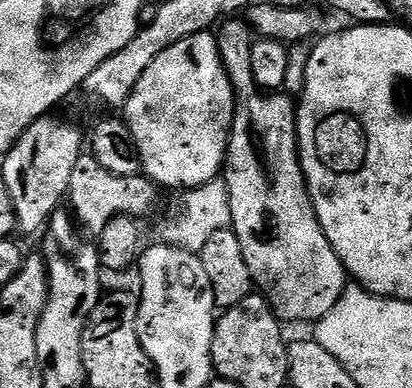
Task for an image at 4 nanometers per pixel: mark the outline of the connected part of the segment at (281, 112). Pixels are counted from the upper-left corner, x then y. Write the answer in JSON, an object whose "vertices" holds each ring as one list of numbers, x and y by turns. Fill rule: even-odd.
{"vertices":[[229,19,216,34,221,62,233,85,235,108,223,182,229,192,227,217,243,247,253,284,273,308,278,321,316,323,339,303,347,274,339,255,327,243,315,215,297,152,297,106,292,96,277,91,266,95,255,83,251,51,255,34,241,19]]}

